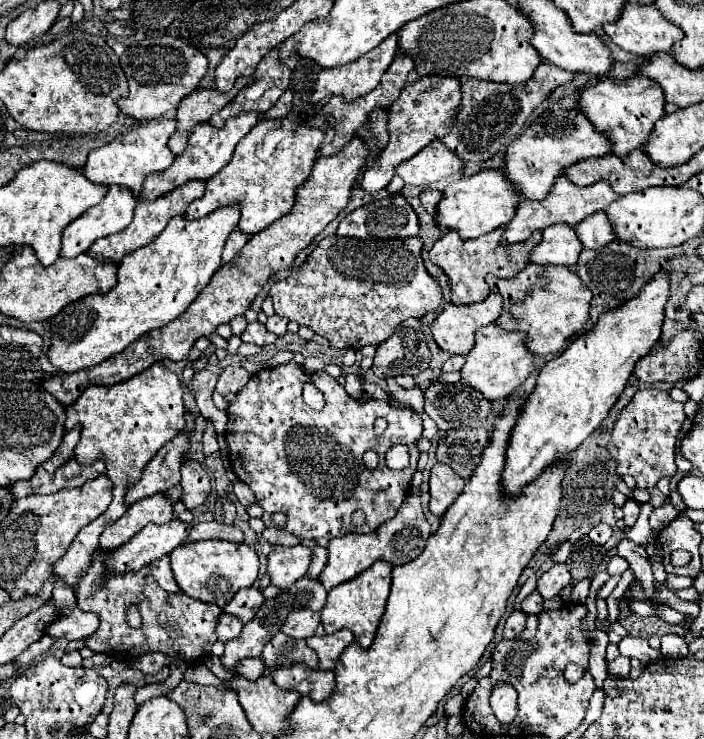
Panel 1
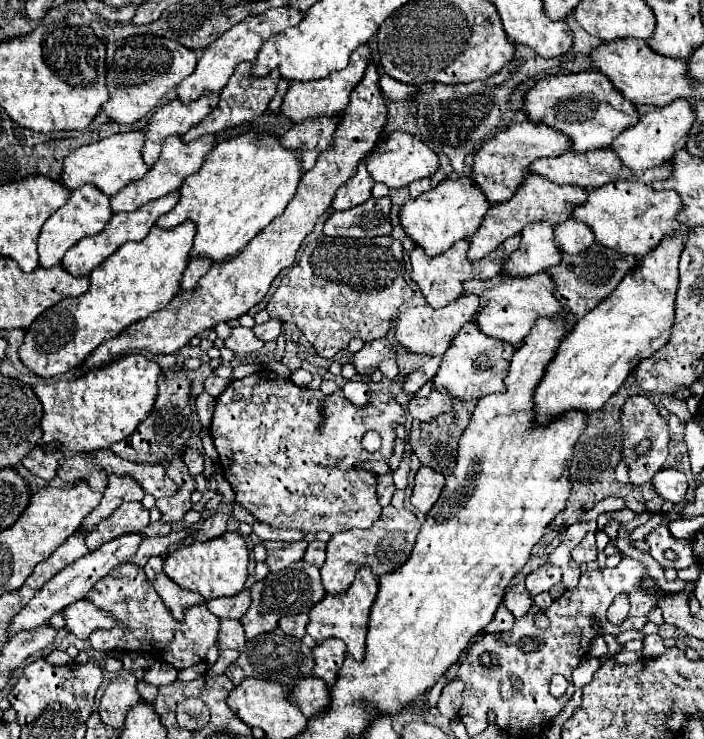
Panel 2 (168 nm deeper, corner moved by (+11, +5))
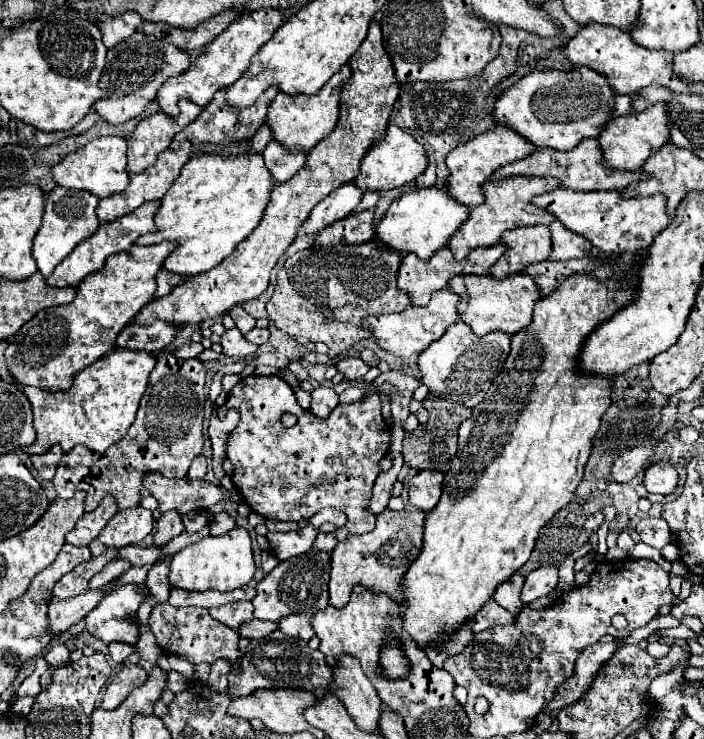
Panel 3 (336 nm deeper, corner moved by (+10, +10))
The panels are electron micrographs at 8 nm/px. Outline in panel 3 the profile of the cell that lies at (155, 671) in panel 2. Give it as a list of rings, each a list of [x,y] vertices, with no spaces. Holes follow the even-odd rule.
[[[170,670],[170,672],[168,672],[168,682],[166,682],[166,684],[168,684],[168,690],[172,690],[172,692],[180,692],[180,690],[186,688],[188,680],[186,680],[182,674]]]

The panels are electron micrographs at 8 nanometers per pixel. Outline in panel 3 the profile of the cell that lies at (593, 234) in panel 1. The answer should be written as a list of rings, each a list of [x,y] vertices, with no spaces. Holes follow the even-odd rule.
[[[554,220],[550,224],[550,232],[552,232],[550,260],[582,258],[582,256],[588,256],[590,250],[592,250],[592,244],[584,236],[578,236],[576,232],[570,232],[564,224],[558,224],[558,220]]]

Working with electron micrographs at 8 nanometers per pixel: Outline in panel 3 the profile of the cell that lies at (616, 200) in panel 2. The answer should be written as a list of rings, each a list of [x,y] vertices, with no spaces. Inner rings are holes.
[[[556,188],[552,192],[546,192],[542,196],[534,198],[534,204],[548,208],[566,228],[570,228],[576,234],[586,236],[596,250],[606,254],[622,254],[622,252],[638,252],[652,244],[654,236],[662,232],[670,218],[666,216],[666,196],[654,194],[654,196],[636,196],[636,198],[624,198],[622,192],[578,192],[568,188]]]

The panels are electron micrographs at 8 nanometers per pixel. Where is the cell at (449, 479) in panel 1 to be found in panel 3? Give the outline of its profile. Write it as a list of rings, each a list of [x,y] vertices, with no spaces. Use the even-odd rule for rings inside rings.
[[[418,472],[412,480],[410,480],[410,488],[408,488],[408,496],[410,496],[410,504],[430,512],[442,494],[442,472]]]

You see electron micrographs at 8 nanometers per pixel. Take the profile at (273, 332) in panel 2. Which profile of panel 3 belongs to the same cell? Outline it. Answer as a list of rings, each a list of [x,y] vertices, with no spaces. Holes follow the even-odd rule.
[[[254,328],[254,330],[246,332],[244,336],[246,336],[246,340],[250,340],[250,342],[254,342],[254,344],[260,346],[260,344],[266,344],[266,342],[268,342],[270,330],[268,330],[268,328]]]

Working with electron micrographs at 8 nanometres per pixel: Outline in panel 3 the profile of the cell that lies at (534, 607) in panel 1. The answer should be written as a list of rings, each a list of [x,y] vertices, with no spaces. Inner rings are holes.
[[[514,574],[510,580],[506,580],[504,584],[500,584],[496,588],[496,594],[494,594],[494,600],[506,608],[508,612],[512,612],[514,616],[518,612],[522,612],[524,604],[522,604],[522,598],[520,598],[520,592],[522,592],[522,584],[524,584],[524,576],[522,574]]]

